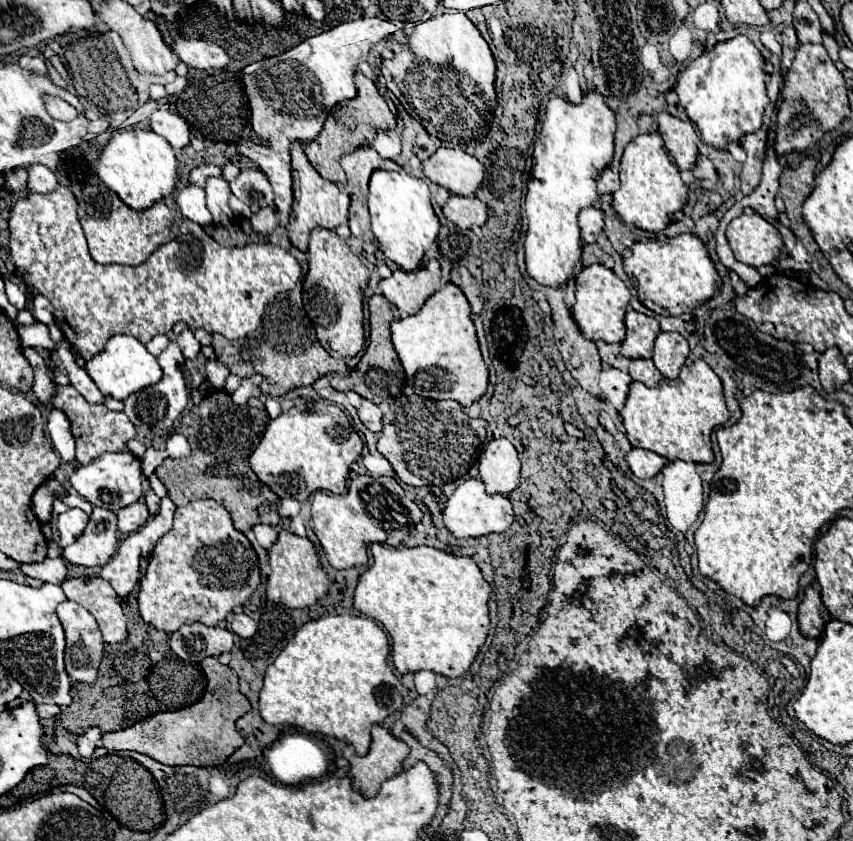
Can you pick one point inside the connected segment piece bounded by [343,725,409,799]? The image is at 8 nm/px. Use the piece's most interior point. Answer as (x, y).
(386, 754)

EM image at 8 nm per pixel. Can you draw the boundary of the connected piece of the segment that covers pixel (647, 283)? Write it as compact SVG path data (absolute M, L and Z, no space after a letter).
M677 235L671 239L653 239L635 243L631 255L623 261L627 277L633 281L639 301L657 315L683 315L703 305L721 287L721 277L709 257L707 247L695 235Z

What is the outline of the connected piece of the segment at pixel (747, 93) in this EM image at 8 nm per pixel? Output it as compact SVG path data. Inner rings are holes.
M737 35L693 59L685 71L681 71L675 93L679 95L679 103L685 107L687 117L699 129L701 139L715 149L725 149L731 141L739 141L743 135L755 133L761 127L763 111L769 105L765 77L763 55L745 35Z

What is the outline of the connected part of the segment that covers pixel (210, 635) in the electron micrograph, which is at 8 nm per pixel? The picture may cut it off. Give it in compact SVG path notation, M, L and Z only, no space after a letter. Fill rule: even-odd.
M203 623L183 625L171 635L169 647L183 661L201 663L205 657L219 657L223 651L231 651L233 633L221 627L207 627Z

